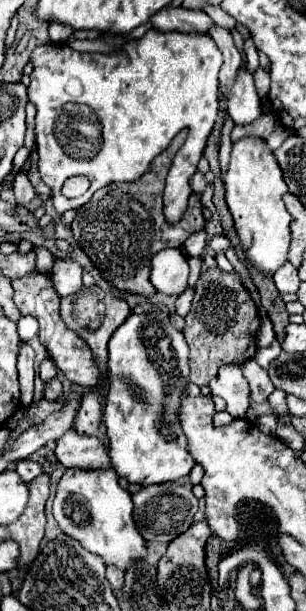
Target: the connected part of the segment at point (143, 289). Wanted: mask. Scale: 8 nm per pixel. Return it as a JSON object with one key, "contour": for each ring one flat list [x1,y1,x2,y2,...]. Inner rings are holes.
{"contour":[[171,145,167,153,161,153,157,161,151,163,149,171,139,181,115,183,99,189,87,205,77,209,77,215,71,223,75,241,101,271,103,279,107,279,119,291,153,297,157,293,149,281,149,267,153,255,167,247,181,247,191,233,205,229,205,219,201,213,203,205,199,203,201,195,197,193,191,195,189,209,183,221,171,225,163,217,163,177,167,175,173,153,175,147]]}

